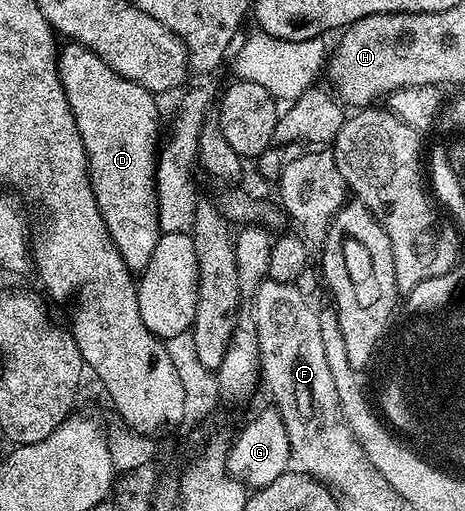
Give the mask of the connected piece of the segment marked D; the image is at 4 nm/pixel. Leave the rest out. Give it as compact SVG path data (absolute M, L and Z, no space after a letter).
M70 41L65 45L67 47L63 46L58 53L58 76L68 97L70 112L74 114L80 141L86 150L90 188L96 197L96 205L100 205L104 225L108 225L108 233L118 247L118 252L122 254L131 271L140 273L146 268L148 261L152 261L152 249L156 249L156 241L160 234L155 183L160 150L157 103L159 100L144 85L116 73L116 70L110 68L100 56L83 44Z

